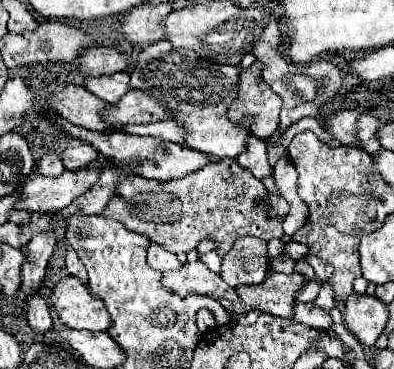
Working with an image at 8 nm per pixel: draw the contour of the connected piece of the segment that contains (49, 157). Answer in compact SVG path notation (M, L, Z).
M44 154L36 164L36 172L42 176L60 176L64 170L66 168L64 168L62 160L54 154Z

